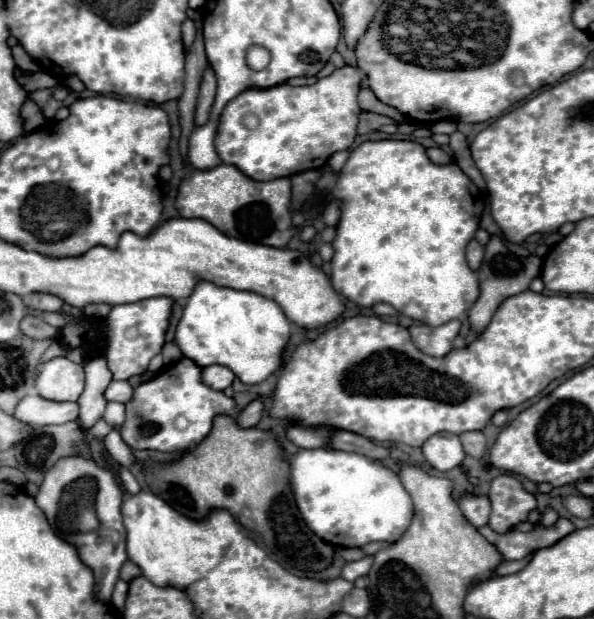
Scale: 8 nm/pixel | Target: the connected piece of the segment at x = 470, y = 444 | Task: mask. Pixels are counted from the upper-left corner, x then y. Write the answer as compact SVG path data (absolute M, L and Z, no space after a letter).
M464 432L460 434L460 442L464 446L464 452L474 458L480 458L486 450L486 436L482 432Z

